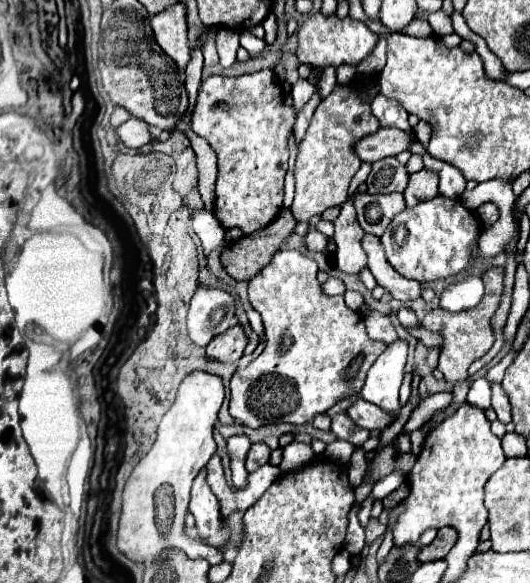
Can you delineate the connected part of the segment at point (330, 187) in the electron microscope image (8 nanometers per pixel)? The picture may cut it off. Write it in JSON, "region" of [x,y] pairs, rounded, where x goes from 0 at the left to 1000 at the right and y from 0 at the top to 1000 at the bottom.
{"region":[[[687,142],[634,146],[634,153],[592,190],[577,235],[566,245],[555,290],[558,338],[547,362],[558,379],[581,379],[619,355],[642,355],[657,338],[660,307],[683,283],[668,266],[668,245],[717,218],[713,204],[698,194],[698,177],[683,173],[679,146]]]}

